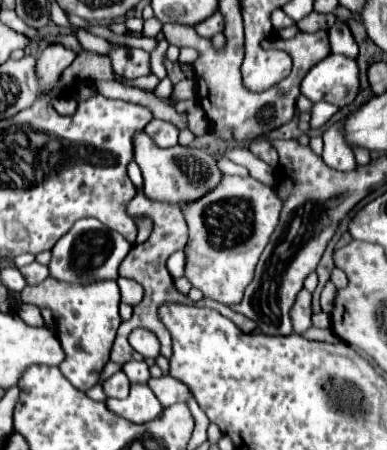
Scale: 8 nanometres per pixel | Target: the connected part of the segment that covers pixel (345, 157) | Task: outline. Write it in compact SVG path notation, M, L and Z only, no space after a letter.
M333 124L331 128L325 130L323 134L325 150L323 150L323 160L329 168L341 170L341 172L353 172L357 168L357 160L349 148L345 148L345 140L341 140L341 124Z

